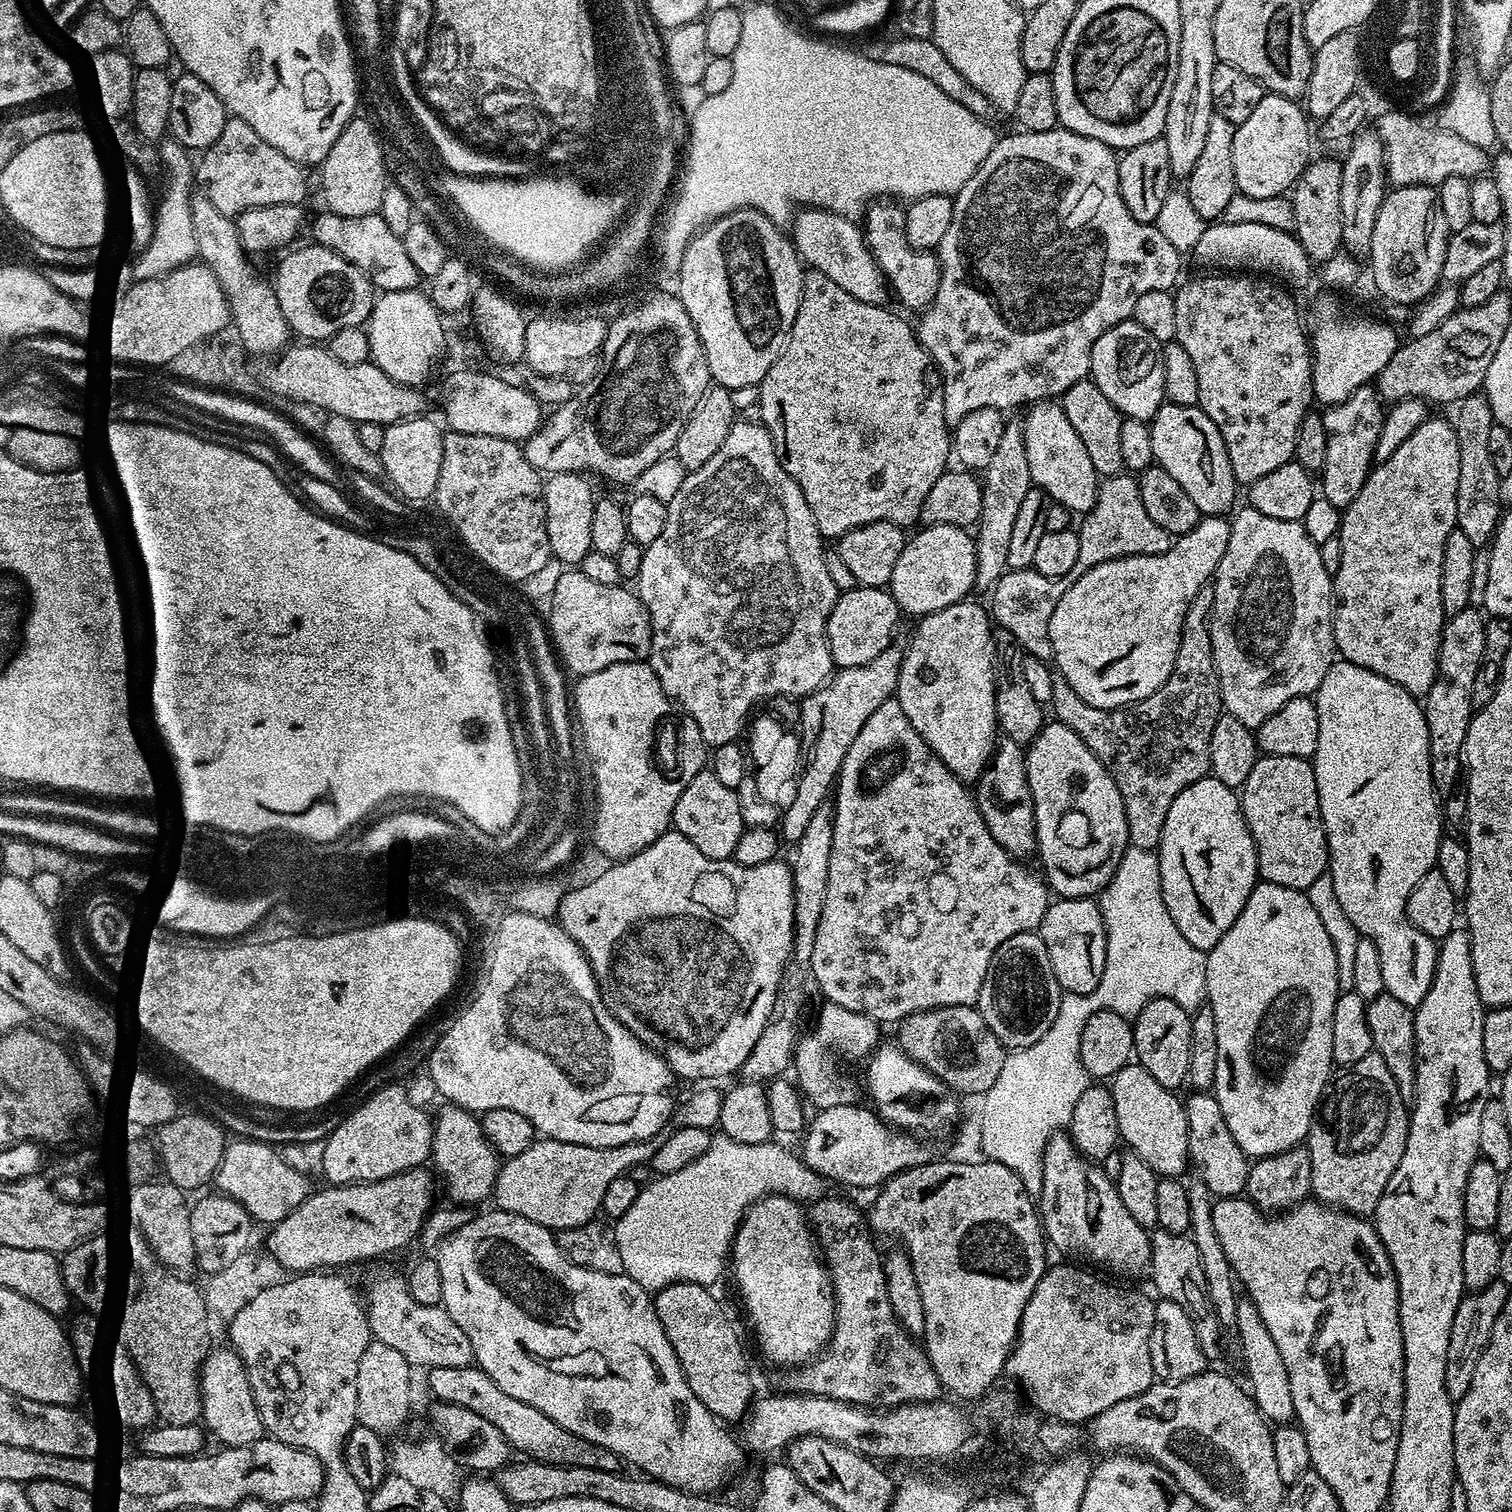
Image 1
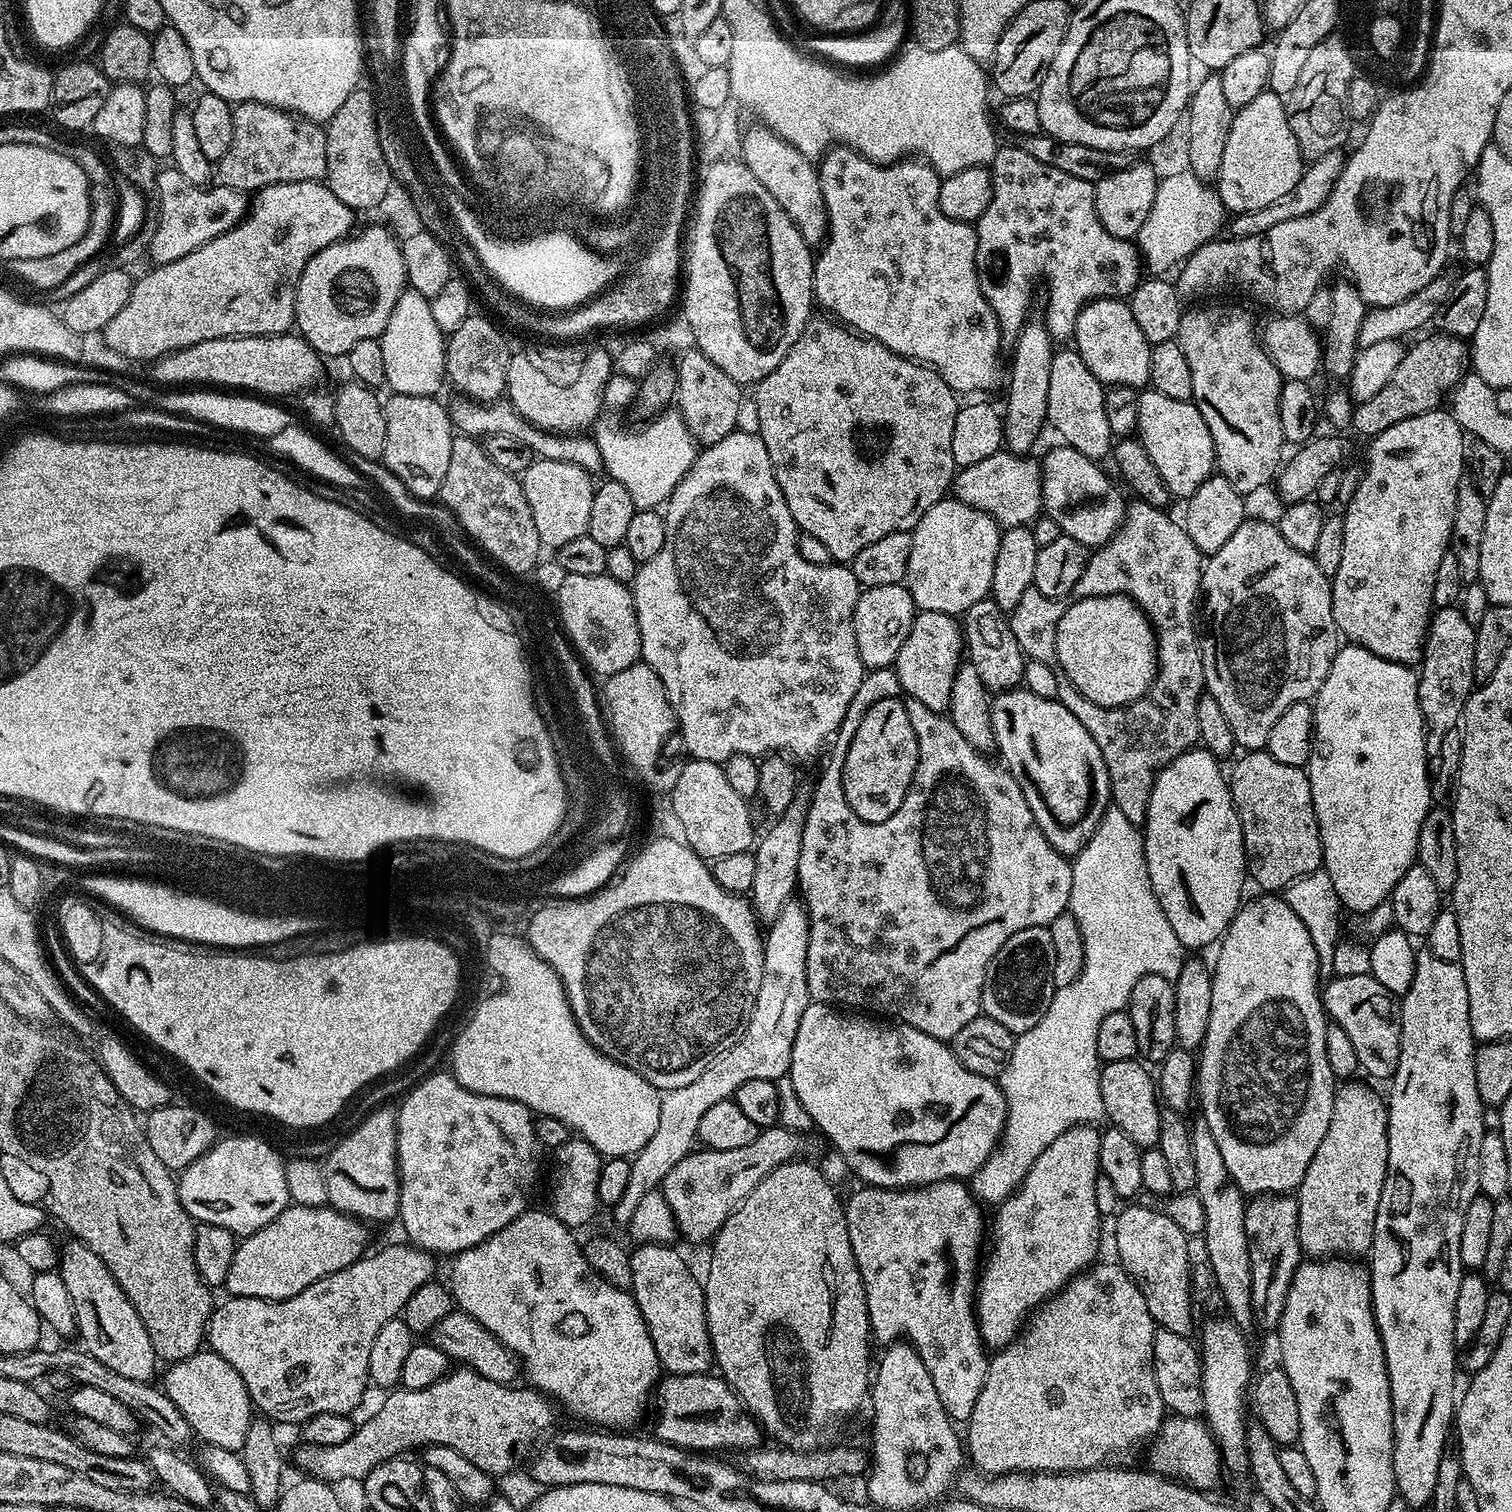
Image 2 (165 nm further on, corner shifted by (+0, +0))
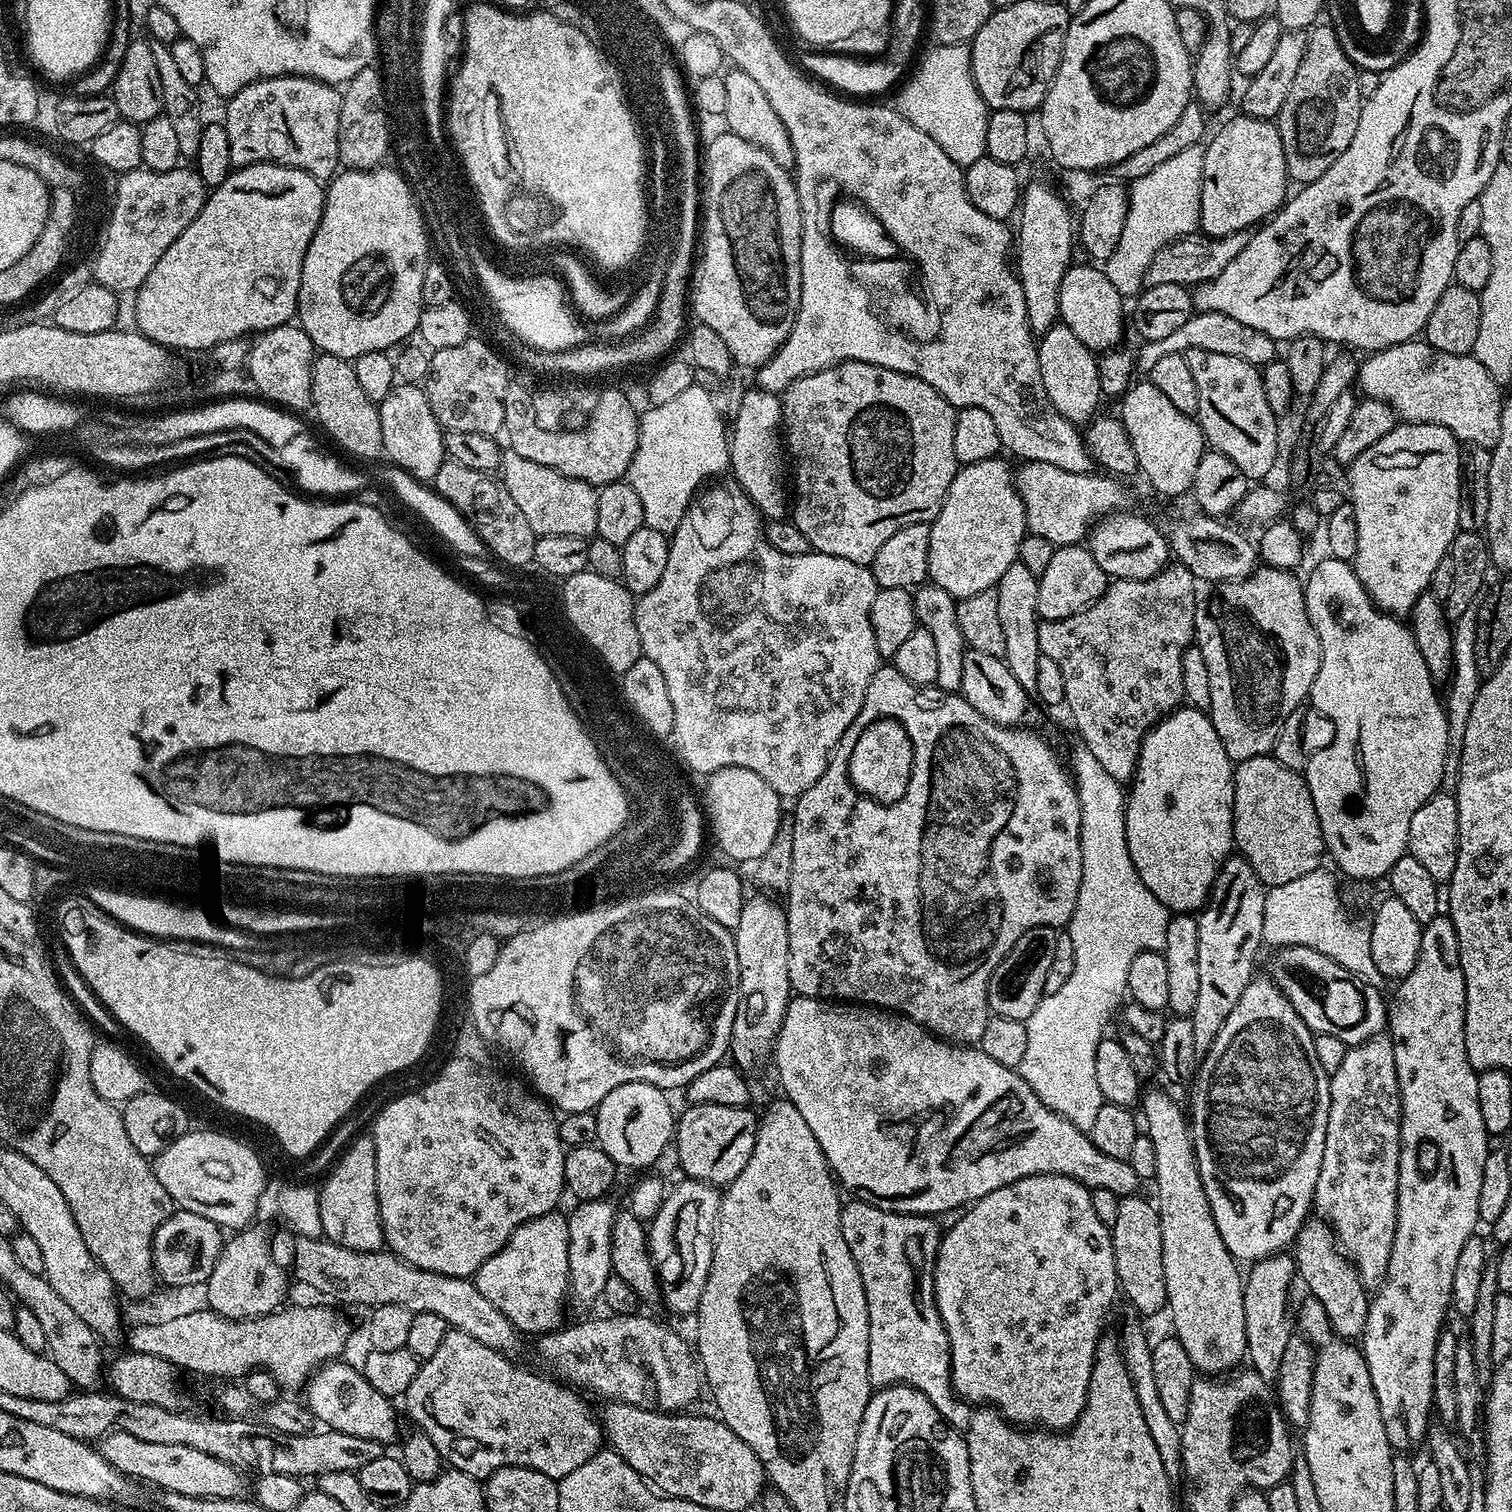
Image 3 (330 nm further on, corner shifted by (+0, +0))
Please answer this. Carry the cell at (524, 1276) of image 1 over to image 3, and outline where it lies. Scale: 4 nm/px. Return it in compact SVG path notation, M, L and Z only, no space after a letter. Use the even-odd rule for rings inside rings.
M560 1210L542 1214L520 1224L514 1234L477 1270L474 1283L478 1290L516 1328L517 1332L543 1334L555 1332L565 1323L568 1295L568 1217Z

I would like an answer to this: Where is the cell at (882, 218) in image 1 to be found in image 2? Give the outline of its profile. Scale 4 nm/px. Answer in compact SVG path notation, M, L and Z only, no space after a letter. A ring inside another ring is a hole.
M832 146L827 149L819 157L818 160L818 173L820 175L820 189L822 190L822 198L824 199L824 205L826 206L826 214L828 215L828 231L826 233L826 239L823 241L822 247L817 251L814 256L814 263L812 266L812 294L817 305L820 304L825 308L829 317L835 318L839 323L843 324L846 328L851 328L853 332L859 332L862 336L869 336L870 339L876 340L882 346L886 346L890 351L897 352L899 356L906 356L910 360L915 360L925 366L931 371L935 372L940 379L952 388L952 391L957 394L963 394L963 392L988 392L996 383L1000 380L1000 339L1002 339L1002 333L1000 331L1000 323L998 318L994 314L994 310L990 310L990 306L986 302L986 298L982 294L980 289L980 283L978 282L978 274L976 273L976 230L975 227L969 221L955 220L950 218L946 214L942 214L942 210L938 206L938 194L940 193L941 175L932 167L931 164L925 162L920 158L905 158L898 160L890 164L876 164L872 160L866 159L860 155L859 152L855 152L853 148L847 146Z

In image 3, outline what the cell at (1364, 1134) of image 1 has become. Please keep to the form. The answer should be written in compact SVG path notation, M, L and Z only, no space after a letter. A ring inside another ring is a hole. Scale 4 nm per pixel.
M1309 1218L1300 1227L1294 1245L1294 1259L1299 1279L1309 1288L1311 1299L1322 1302L1330 1326L1345 1340L1352 1342L1363 1337L1366 1326L1366 1314L1370 1303L1370 1292L1367 1292L1365 1281L1360 1279L1356 1265L1340 1251L1336 1236L1331 1228L1319 1218Z

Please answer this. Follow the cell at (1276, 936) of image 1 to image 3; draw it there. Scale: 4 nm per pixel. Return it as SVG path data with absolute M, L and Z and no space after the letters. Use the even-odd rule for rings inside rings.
M1254 978L1246 990L1242 990L1242 998L1238 998L1238 1006L1226 1018L1226 1026L1218 1030L1218 1038L1210 1046L1210 1050L1199 1061L1191 1081L1192 1112L1190 1108L1190 1127L1192 1129L1192 1145L1196 1151L1196 1165L1202 1178L1202 1186L1206 1190L1206 1198L1210 1202L1210 1210L1214 1214L1214 1222L1218 1222L1218 1234L1222 1234L1222 1242L1226 1242L1226 1250L1237 1262L1255 1262L1267 1260L1269 1256L1281 1255L1291 1249L1296 1242L1300 1227L1309 1219L1314 1208L1316 1187L1318 1186L1318 1170L1322 1170L1322 1150L1326 1146L1326 1122L1330 1114L1330 1073L1318 1066L1318 1054L1314 1054L1314 1033L1298 1018L1298 1012L1285 998L1278 986L1271 979Z

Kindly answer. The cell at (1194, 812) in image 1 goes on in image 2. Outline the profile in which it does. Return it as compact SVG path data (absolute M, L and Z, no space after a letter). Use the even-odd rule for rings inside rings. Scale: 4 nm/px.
M1203 746L1194 747L1174 758L1174 762L1167 764L1156 775L1142 825L1146 870L1150 874L1152 889L1162 906L1162 914L1166 914L1166 922L1170 922L1174 934L1178 934L1178 942L1188 950L1204 948L1212 943L1215 945L1245 899L1246 861L1242 822L1232 801L1229 777L1225 769L1224 772L1220 769L1220 764L1221 761Z

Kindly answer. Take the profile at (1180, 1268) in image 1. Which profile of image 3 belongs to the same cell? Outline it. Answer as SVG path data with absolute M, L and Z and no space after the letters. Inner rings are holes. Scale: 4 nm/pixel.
M1140 1194L1120 1197L1118 1222L1110 1225L1114 1246L1116 1282L1122 1296L1133 1304L1141 1317L1165 1311L1166 1278L1162 1270L1162 1226L1151 1199L1143 1200Z

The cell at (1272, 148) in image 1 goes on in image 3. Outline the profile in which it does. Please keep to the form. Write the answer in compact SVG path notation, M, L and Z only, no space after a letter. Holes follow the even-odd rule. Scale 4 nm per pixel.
M1236 114L1210 140L1202 162L1199 231L1205 236L1229 236L1255 229L1280 211L1290 192L1282 138L1275 123Z

